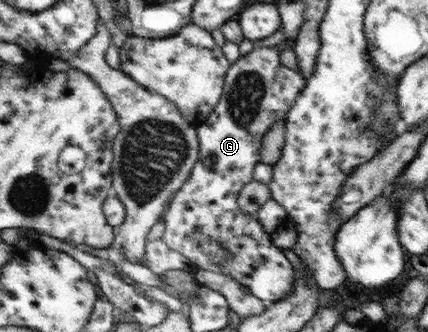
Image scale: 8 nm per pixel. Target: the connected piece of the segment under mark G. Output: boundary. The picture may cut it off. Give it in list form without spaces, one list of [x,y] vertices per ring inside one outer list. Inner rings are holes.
[[[260,47],[253,49],[247,55],[239,57],[238,61],[229,70],[225,94],[218,104],[217,110],[212,116],[199,127],[201,136],[201,156],[197,162],[189,182],[177,192],[177,195],[169,204],[170,210],[166,212],[164,220],[168,221],[164,243],[168,243],[172,250],[184,254],[190,261],[193,269],[204,269],[218,272],[250,287],[250,291],[266,302],[271,304],[278,299],[294,294],[293,265],[287,260],[280,249],[273,242],[272,234],[265,230],[256,214],[242,212],[239,198],[245,186],[254,182],[255,171],[262,163],[262,147],[266,133],[279,121],[285,120],[293,104],[297,102],[299,95],[305,90],[304,80],[296,70],[280,64],[280,52],[274,47]],[[204,239],[218,239],[222,243],[229,244],[230,260],[223,263],[214,260],[206,250],[200,246]]]

